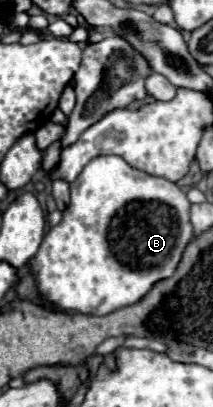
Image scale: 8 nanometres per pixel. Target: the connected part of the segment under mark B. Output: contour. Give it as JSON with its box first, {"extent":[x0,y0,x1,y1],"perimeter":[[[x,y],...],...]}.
{"extent":[28,156,192,316],"perimeter":[[[98,156],[84,166],[70,184],[70,190],[72,198],[70,206],[64,210],[62,222],[48,230],[38,252],[28,262],[36,290],[44,302],[50,302],[64,312],[74,310],[106,316],[140,302],[150,292],[150,286],[174,274],[182,250],[192,240],[190,202],[174,182],[136,170],[120,156]]]}

